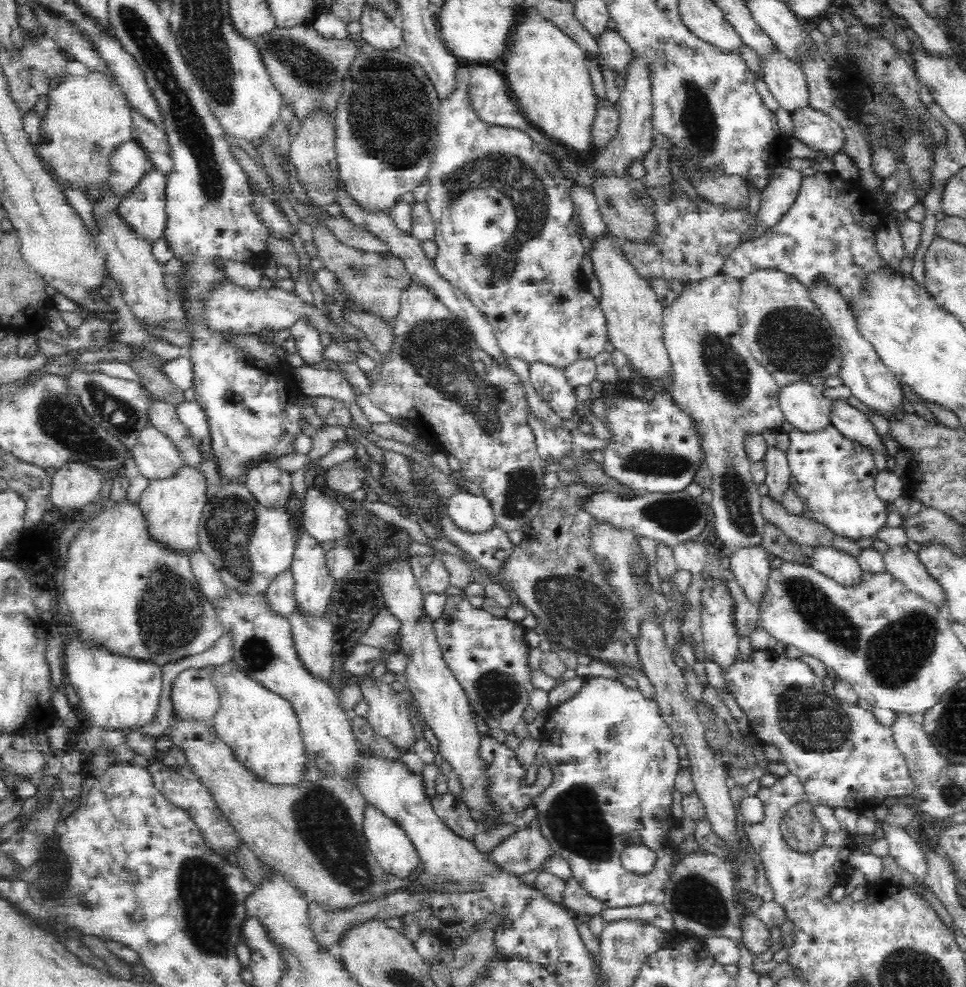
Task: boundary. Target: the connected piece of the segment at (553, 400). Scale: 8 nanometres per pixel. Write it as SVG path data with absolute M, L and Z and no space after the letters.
M539 360L530 362L528 368L532 385L548 401L550 408L563 418L572 416L577 405L575 388L568 383L564 370Z

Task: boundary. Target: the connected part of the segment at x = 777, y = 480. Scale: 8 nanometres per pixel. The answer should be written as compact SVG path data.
M767 446L762 454L762 463L766 471L765 481L763 482L769 488L769 495L780 501L782 492L790 486L788 480L790 471L787 461L787 454L778 446Z

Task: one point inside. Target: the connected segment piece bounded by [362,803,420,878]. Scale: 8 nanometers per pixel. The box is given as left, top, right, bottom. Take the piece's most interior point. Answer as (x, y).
(390, 844)

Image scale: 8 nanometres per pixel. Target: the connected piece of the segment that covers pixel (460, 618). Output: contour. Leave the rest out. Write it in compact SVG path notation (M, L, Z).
M448 595L442 614L435 620L435 631L444 658L464 689L474 715L483 717L490 729L498 728L505 733L515 730L523 720L522 715L529 704L530 693L534 690L530 681L530 669L526 665L529 651L523 641L526 630L518 625L518 621L510 621L506 616L494 617L482 608L472 607L468 596Z

